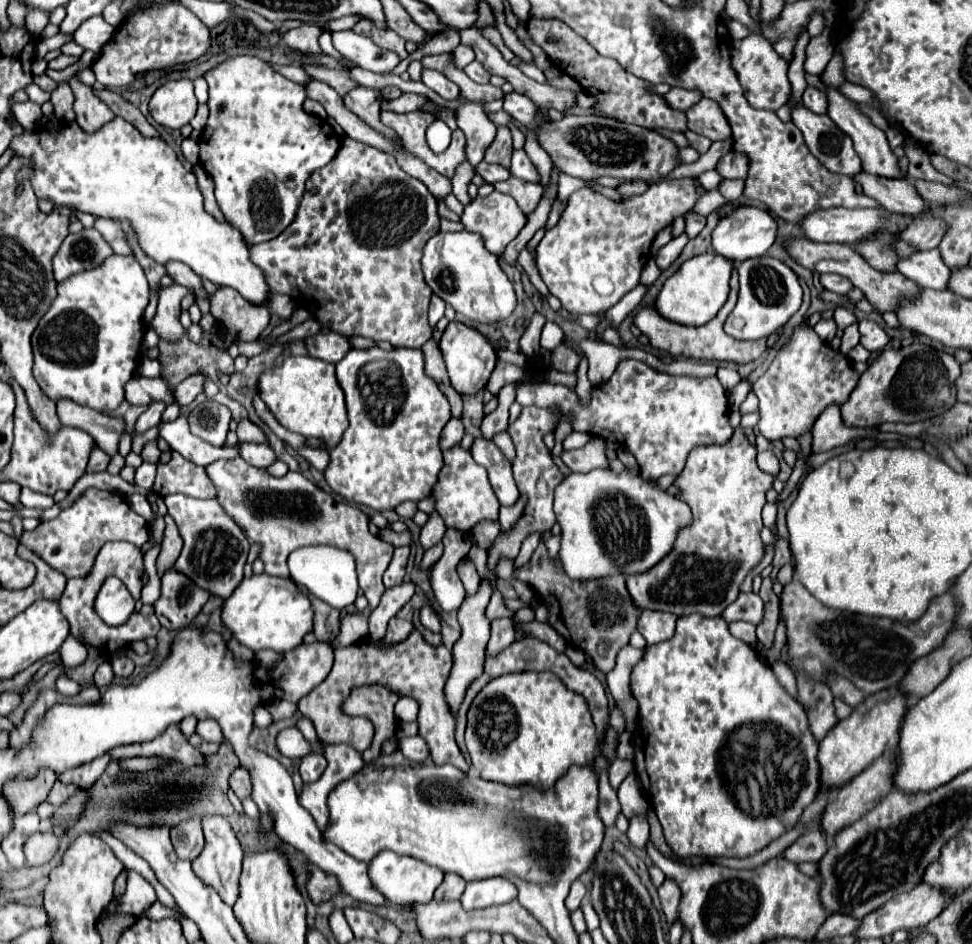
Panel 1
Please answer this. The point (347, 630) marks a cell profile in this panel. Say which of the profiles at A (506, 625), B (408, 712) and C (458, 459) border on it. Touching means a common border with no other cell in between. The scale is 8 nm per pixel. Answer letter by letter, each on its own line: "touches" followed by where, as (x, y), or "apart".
A: apart
B: apart
C: apart

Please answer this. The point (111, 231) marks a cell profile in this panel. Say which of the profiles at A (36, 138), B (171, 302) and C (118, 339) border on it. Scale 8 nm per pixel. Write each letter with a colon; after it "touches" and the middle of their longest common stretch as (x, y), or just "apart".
A: touches (109, 217)
B: apart
C: touches (123, 255)

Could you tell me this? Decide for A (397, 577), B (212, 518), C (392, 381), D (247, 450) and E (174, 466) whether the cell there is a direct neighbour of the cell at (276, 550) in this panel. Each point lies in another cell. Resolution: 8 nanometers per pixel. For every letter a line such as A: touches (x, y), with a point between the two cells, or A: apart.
A: touches (386, 569)
B: touches (234, 519)
C: touches (346, 500)
D: touches (250, 463)
E: touches (212, 481)

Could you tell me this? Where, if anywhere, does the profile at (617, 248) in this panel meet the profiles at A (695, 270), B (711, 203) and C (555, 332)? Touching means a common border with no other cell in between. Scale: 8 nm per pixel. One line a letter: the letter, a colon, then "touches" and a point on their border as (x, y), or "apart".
A: apart
B: touches (699, 199)
C: apart

